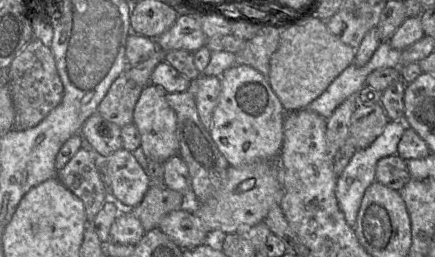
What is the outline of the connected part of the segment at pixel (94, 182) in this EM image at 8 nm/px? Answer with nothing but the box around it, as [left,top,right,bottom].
[55,148,114,222]

